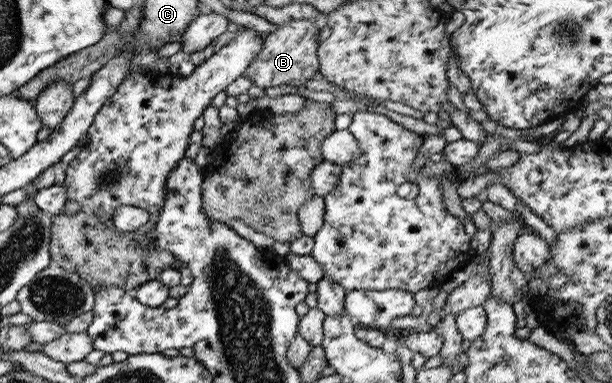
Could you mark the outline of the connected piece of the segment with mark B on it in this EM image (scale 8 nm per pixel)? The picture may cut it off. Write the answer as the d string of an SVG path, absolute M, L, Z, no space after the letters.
M304 19L286 21L284 24L273 24L274 30L266 33L260 53L254 57L254 61L246 66L241 77L248 78L256 87L274 88L280 85L302 87L319 70L317 59L316 36L318 27L314 22Z

